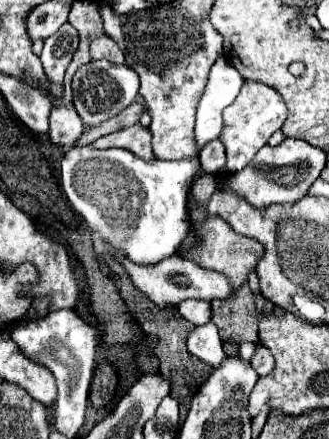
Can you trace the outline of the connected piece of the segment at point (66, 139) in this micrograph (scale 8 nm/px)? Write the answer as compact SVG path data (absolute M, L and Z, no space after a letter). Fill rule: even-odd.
M66 105L52 107L48 135L54 145L72 149L72 147L76 147L76 141L80 139L82 131L84 131L84 125L74 107L66 107Z

